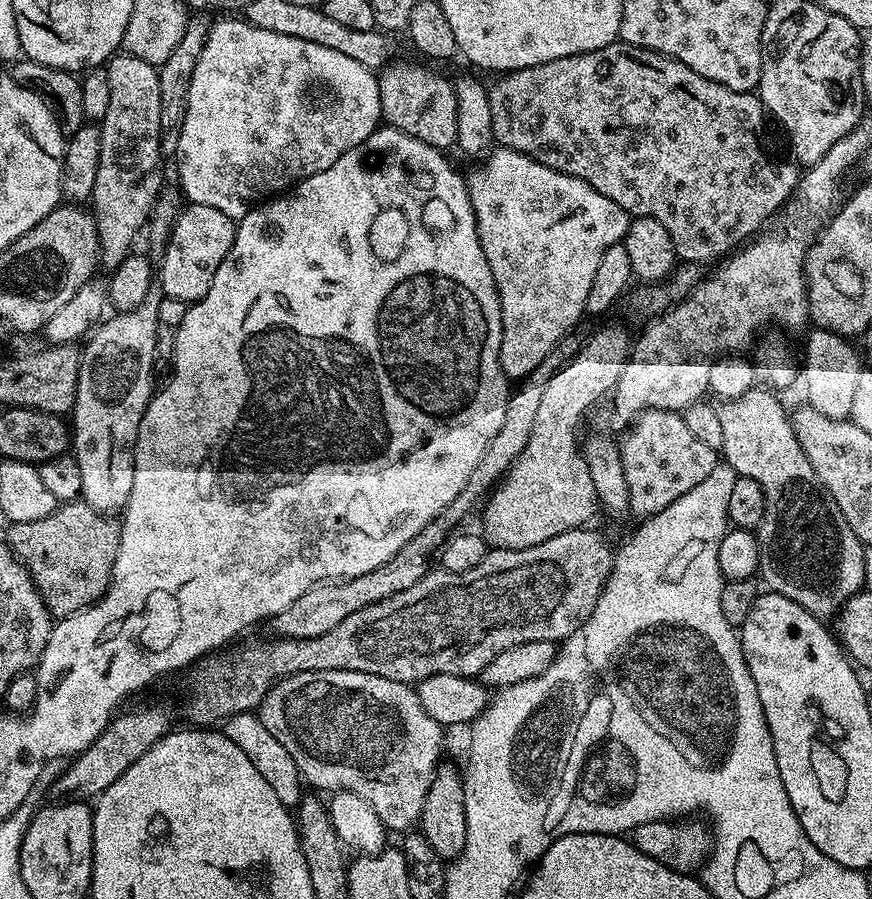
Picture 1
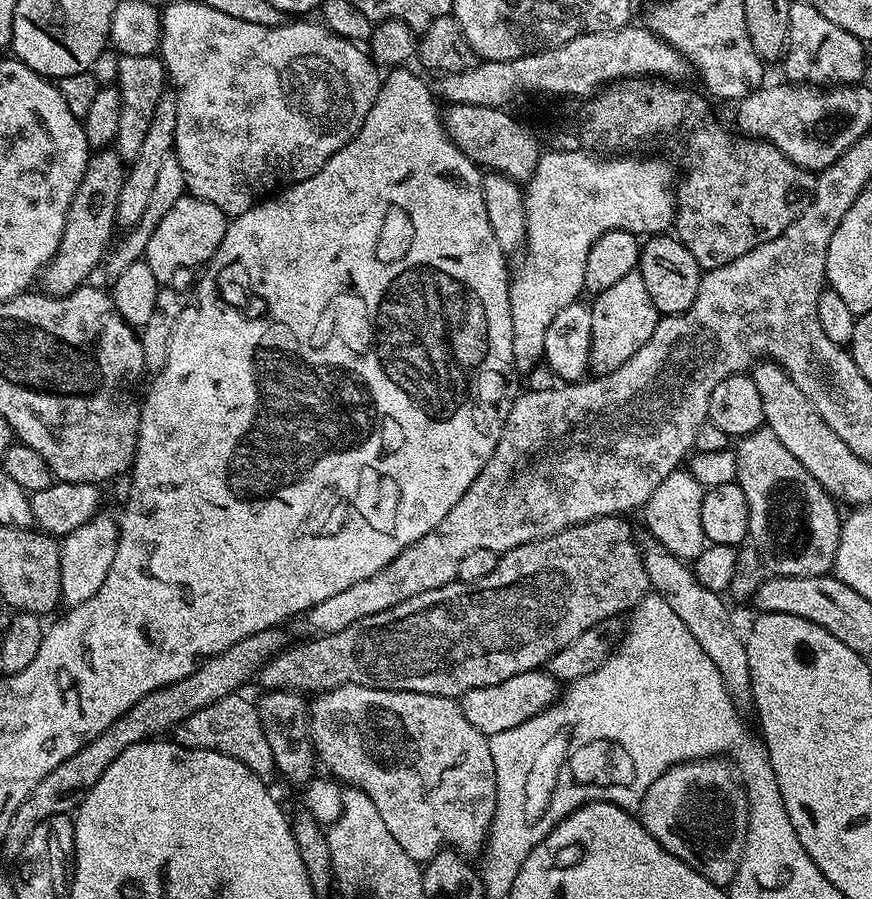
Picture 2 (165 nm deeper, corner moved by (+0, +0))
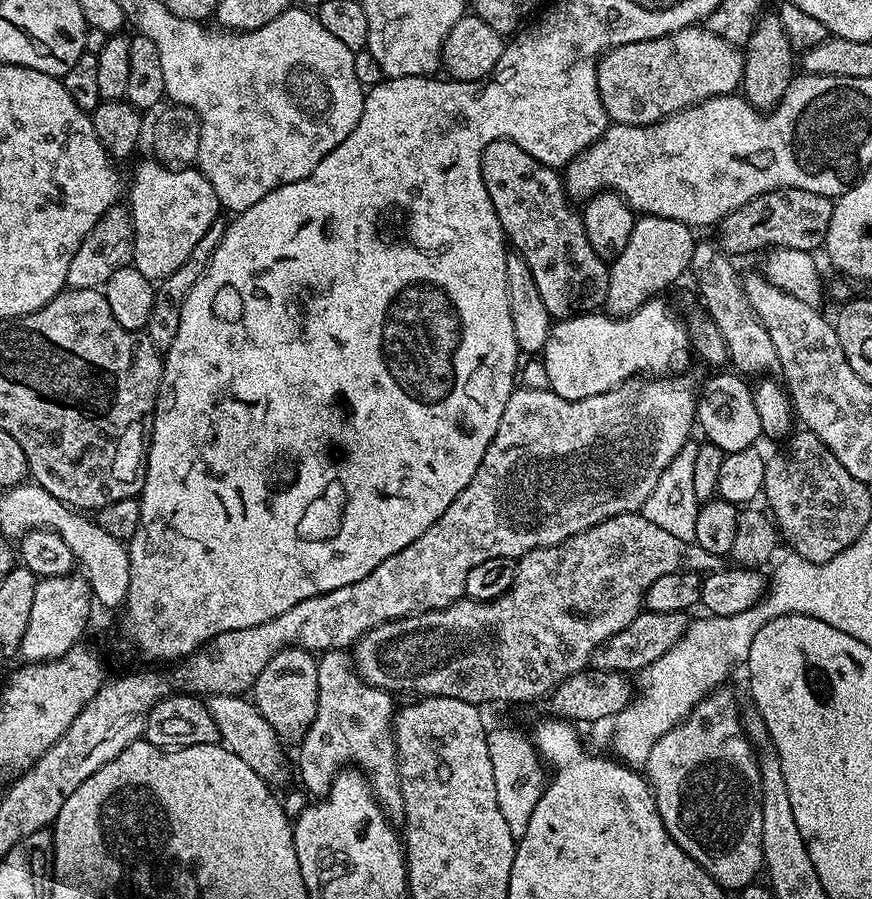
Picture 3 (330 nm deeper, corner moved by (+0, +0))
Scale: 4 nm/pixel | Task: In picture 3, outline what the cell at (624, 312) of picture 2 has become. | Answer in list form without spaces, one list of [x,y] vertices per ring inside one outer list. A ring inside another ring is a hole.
[[[641,215],[634,230],[630,230],[630,242],[626,250],[611,261],[608,269],[608,289],[604,308],[610,316],[629,316],[634,314],[647,300],[659,297],[692,266],[694,246],[697,237],[692,237],[693,229],[674,218]]]

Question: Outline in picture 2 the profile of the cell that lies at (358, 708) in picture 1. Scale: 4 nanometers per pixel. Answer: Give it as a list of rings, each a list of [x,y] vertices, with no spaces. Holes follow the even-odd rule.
[[[343,684],[337,688],[331,688],[329,692],[319,693],[313,700],[310,704],[310,733],[311,740],[315,745],[315,759],[321,765],[324,763],[329,768],[327,771],[337,781],[362,790],[366,794],[366,798],[370,798],[370,802],[374,802],[374,807],[378,810],[378,814],[382,814],[382,819],[386,821],[386,826],[392,837],[400,843],[402,850],[406,850],[406,854],[410,854],[410,858],[416,860],[417,864],[421,866],[427,864],[449,846],[461,854],[476,852],[479,848],[481,851],[485,847],[496,809],[494,758],[490,758],[488,737],[483,736],[474,726],[470,726],[470,722],[466,722],[466,714],[462,714],[459,703],[453,697]]]

